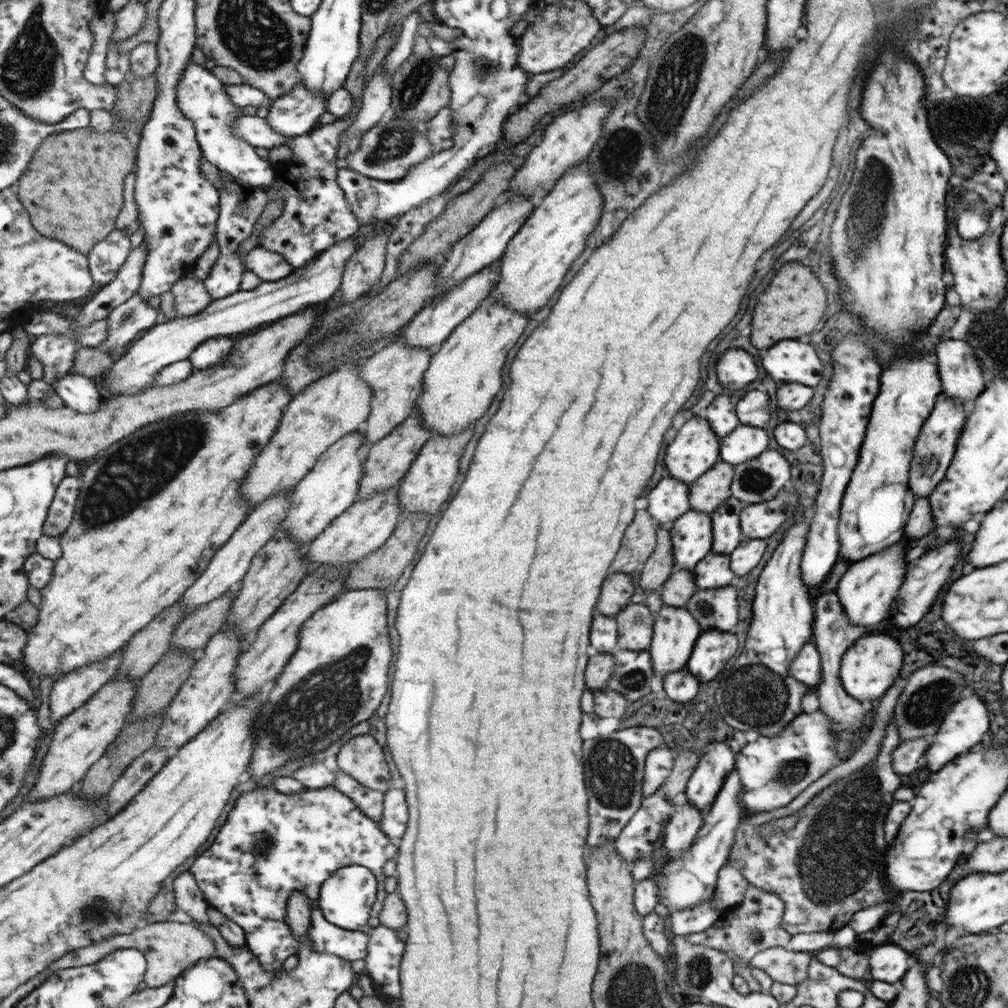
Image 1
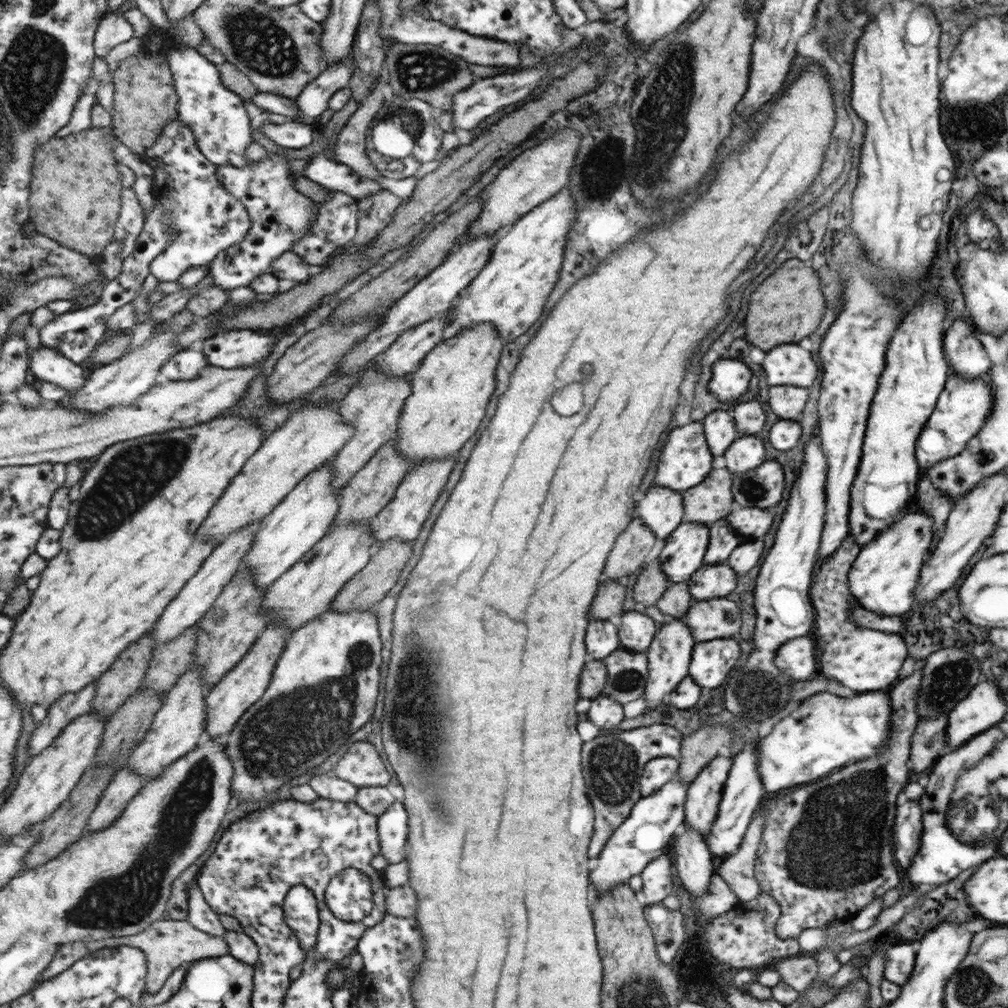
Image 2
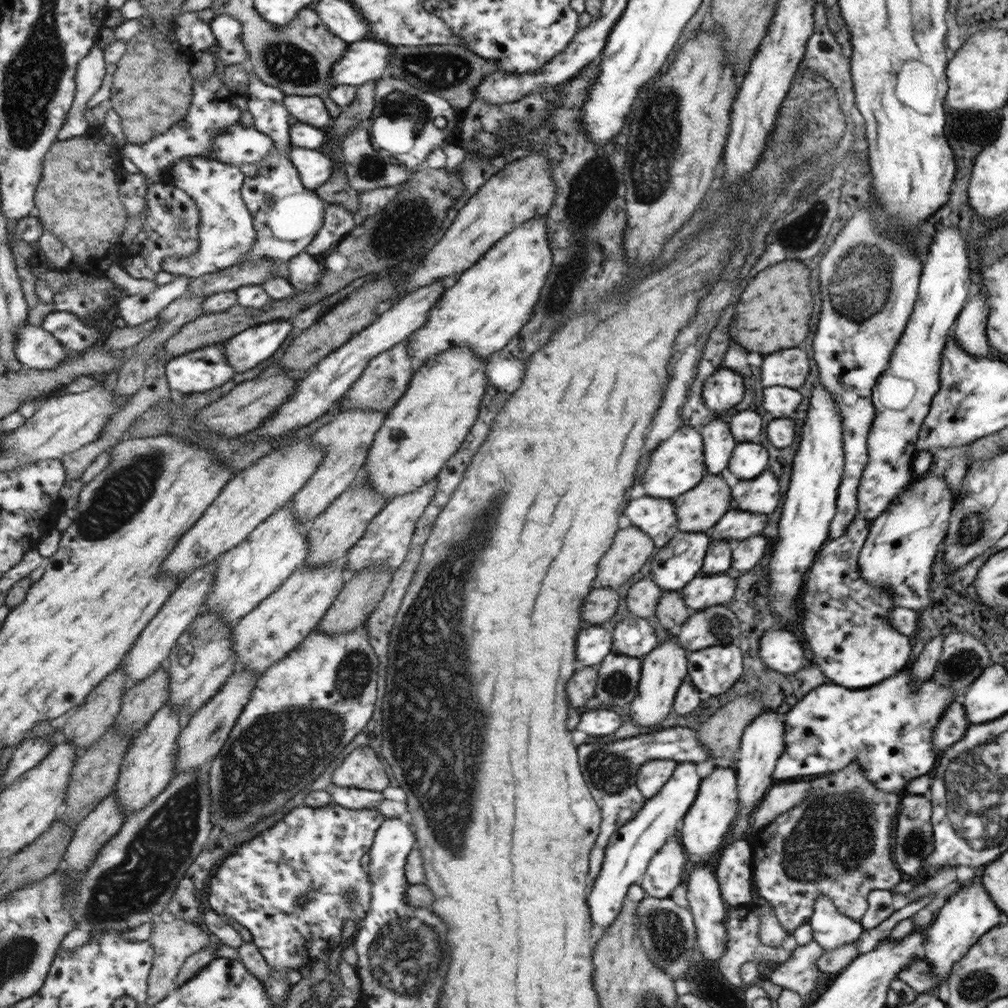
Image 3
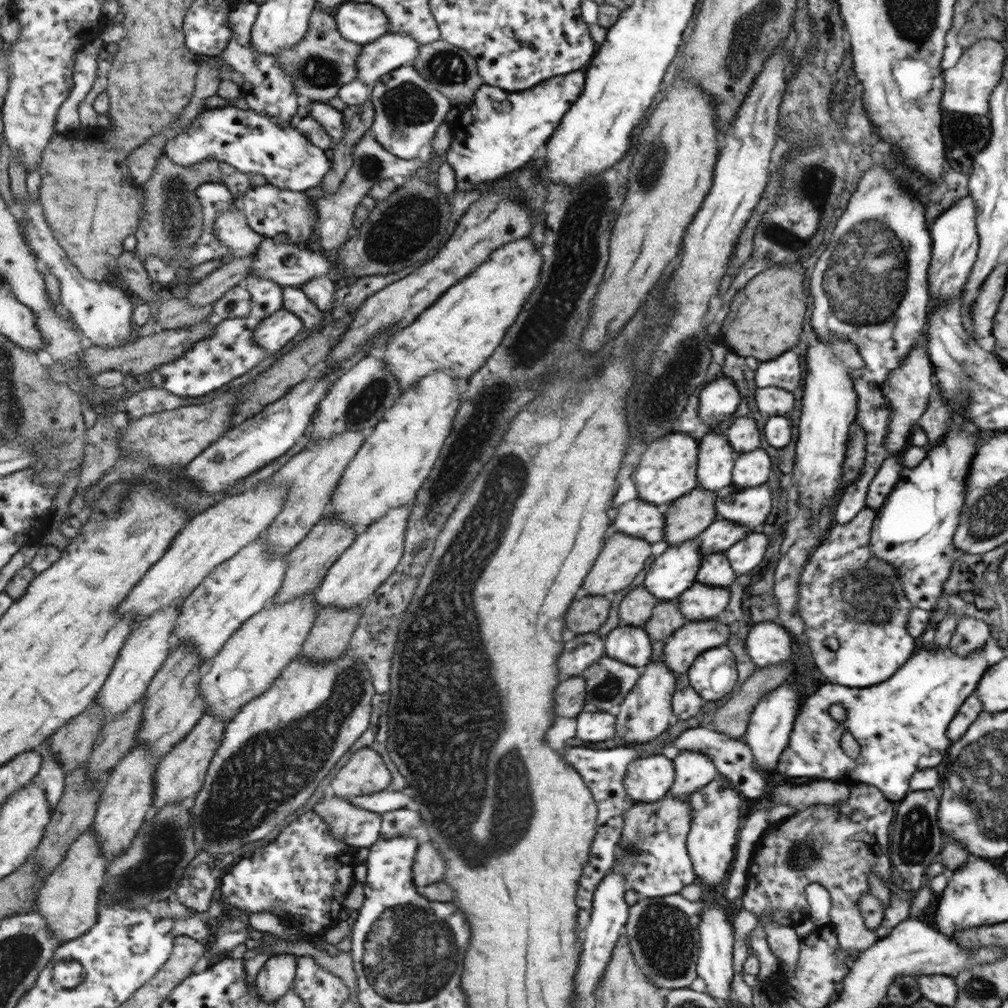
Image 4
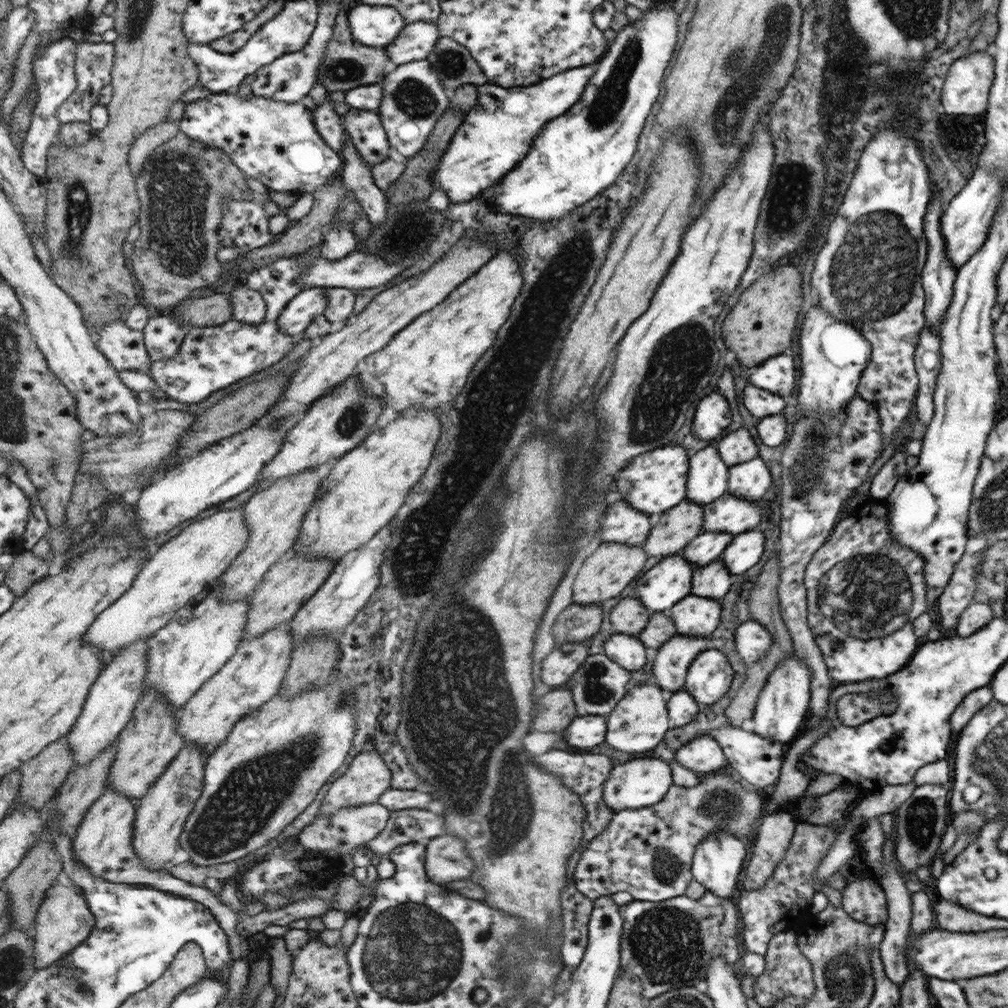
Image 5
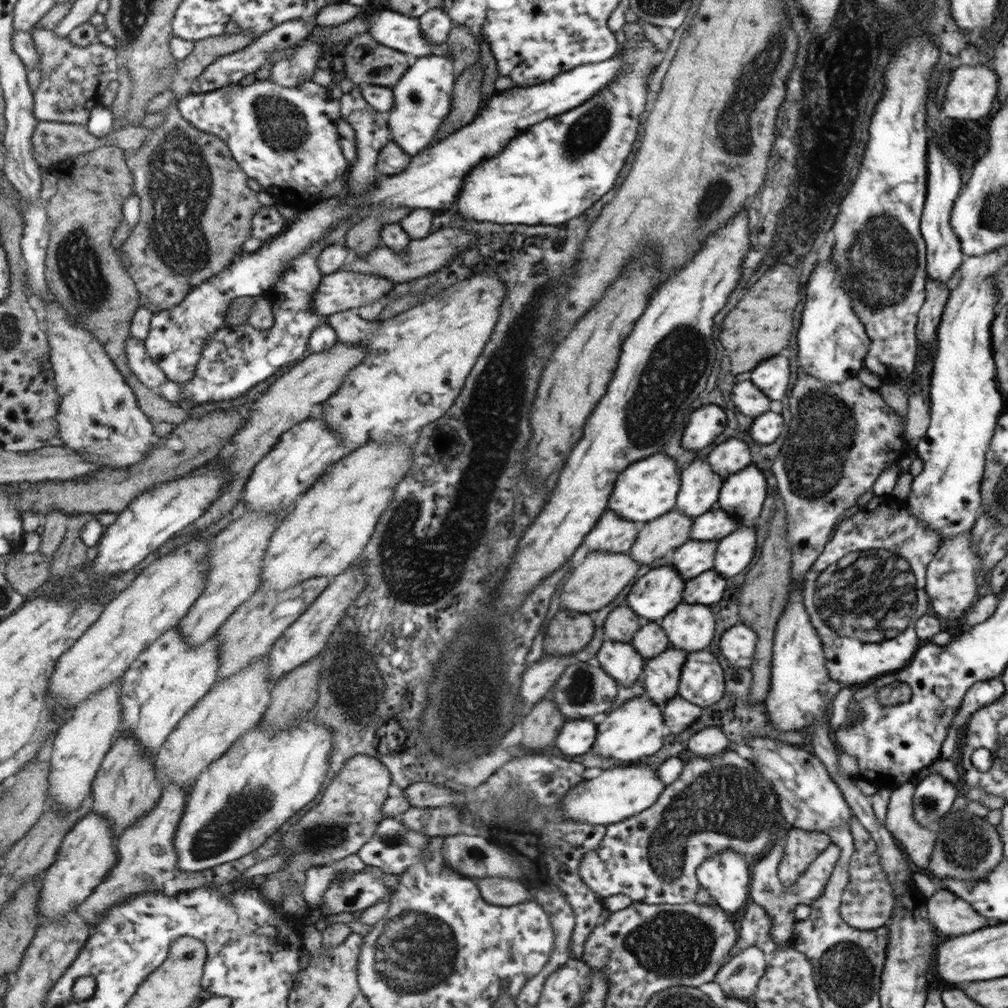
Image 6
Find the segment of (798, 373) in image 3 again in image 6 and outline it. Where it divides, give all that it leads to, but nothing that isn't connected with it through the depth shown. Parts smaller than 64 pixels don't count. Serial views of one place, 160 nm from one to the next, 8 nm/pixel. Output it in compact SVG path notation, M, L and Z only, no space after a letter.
M773 356L761 364L761 368L753 368L751 382L769 398L769 400L781 400L789 386L789 368L787 358Z

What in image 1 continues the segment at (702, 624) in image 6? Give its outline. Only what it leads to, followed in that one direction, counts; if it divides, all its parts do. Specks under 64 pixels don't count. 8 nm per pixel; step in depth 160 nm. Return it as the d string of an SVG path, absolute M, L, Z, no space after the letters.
M713 553L705 555L705 560L697 564L691 572L695 575L695 584L701 590L715 590L730 586L731 579L736 575L731 570L731 561L728 555Z

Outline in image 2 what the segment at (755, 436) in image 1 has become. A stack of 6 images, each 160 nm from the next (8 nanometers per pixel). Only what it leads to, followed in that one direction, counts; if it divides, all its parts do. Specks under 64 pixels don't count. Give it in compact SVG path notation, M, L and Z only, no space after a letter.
M741 435L724 452L723 460L725 460L725 468L736 476L762 463L765 460L765 448L755 435Z

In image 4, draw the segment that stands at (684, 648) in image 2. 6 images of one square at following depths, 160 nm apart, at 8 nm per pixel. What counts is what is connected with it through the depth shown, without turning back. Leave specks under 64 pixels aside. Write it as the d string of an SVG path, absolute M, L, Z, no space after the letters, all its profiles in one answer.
M660 659L646 664L640 680L637 680L619 705L620 712L616 716L614 736L623 738L625 742L647 742L661 734L667 726L675 724L675 716L671 714L671 694L674 694L677 676Z

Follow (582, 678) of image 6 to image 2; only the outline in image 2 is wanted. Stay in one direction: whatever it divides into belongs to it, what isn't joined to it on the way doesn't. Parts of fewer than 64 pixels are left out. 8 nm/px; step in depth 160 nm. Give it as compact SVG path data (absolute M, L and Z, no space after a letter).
M620 647L602 658L606 666L606 679L602 694L616 700L620 705L639 698L643 694L643 686L646 686L645 680L648 680L648 664L643 662L645 655L645 653L633 653Z

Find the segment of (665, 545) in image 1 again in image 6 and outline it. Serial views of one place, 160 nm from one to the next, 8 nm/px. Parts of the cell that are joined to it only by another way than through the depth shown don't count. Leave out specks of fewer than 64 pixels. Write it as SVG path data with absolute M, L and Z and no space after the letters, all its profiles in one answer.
M619 606L607 614L603 623L603 636L607 641L630 643L642 624L643 619L631 608Z

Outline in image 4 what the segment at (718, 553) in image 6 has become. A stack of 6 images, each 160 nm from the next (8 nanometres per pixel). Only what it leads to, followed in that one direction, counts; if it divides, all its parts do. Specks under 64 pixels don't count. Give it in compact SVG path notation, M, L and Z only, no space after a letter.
M759 529L748 531L739 542L732 544L724 555L736 575L757 567L766 551L766 537Z

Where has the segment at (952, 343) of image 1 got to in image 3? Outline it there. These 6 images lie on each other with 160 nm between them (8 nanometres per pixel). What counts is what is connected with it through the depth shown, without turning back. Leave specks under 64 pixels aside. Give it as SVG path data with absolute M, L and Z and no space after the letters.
M981 290L961 308L960 316L953 328L953 340L975 358L990 358L987 339L986 292Z

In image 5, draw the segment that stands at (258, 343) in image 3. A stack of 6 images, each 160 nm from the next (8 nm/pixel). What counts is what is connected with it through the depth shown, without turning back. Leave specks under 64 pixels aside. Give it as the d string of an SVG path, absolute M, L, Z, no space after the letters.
M314 286L301 291L279 315L278 327L289 336L304 334L309 325L327 310L328 292L325 286Z

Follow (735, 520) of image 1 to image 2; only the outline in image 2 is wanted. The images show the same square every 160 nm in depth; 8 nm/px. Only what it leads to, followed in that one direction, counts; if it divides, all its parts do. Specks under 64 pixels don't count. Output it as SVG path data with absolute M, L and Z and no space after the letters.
M725 518L711 523L709 532L711 538L709 539L708 551L705 552L705 564L723 563L732 554L734 548L739 545L741 541L739 534L729 526Z

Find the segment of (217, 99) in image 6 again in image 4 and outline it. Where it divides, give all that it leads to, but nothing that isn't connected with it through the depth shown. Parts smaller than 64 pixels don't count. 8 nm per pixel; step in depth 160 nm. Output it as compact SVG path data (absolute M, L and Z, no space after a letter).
M235 106L205 108L189 129L166 142L167 157L177 165L193 167L208 159L228 163L247 175L262 174L283 190L305 192L324 182L332 168L330 151L310 142L297 129L297 120L281 123L258 109L239 110Z

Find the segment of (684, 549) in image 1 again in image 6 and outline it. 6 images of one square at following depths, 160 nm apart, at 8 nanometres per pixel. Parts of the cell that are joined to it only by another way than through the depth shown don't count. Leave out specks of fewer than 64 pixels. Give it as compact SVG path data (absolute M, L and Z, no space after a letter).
M671 564L649 570L631 587L626 606L644 622L664 619L681 602L681 592L684 591L683 580L679 576Z

